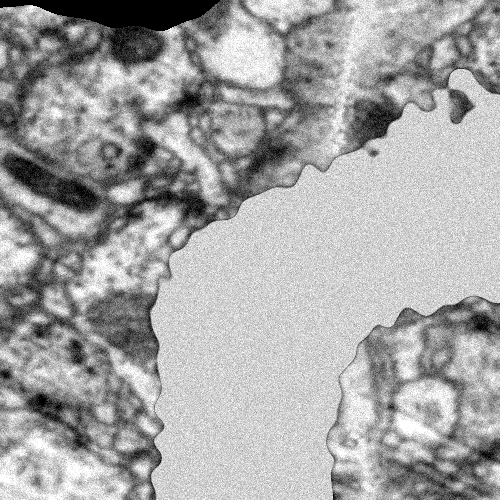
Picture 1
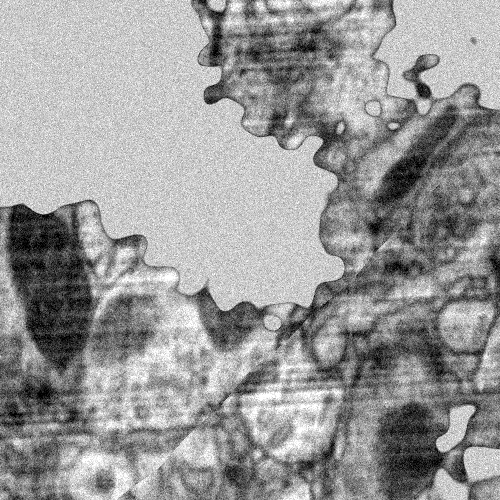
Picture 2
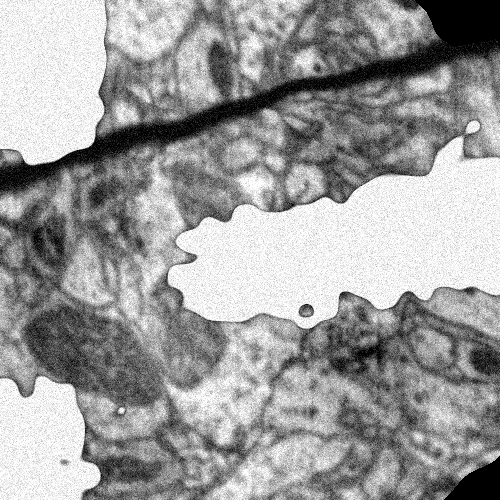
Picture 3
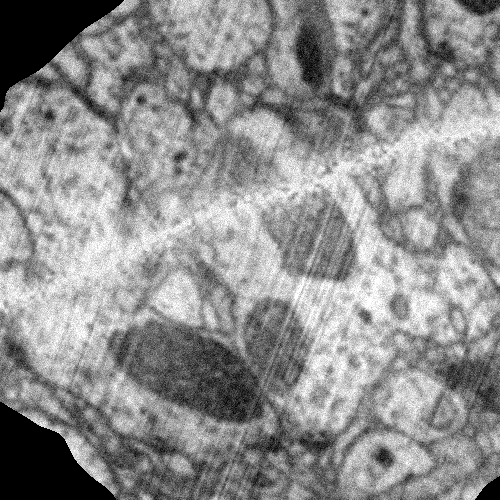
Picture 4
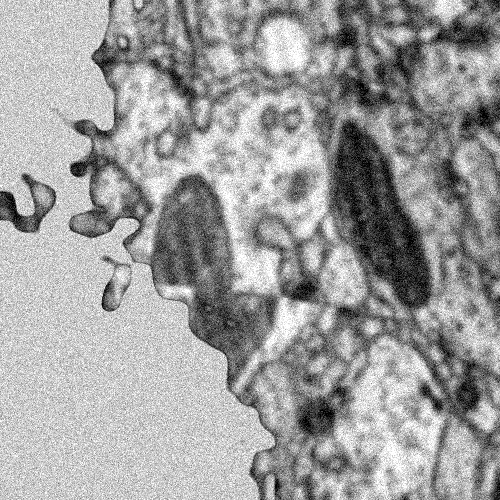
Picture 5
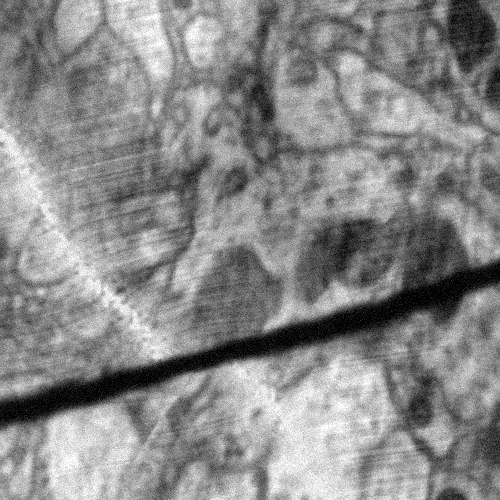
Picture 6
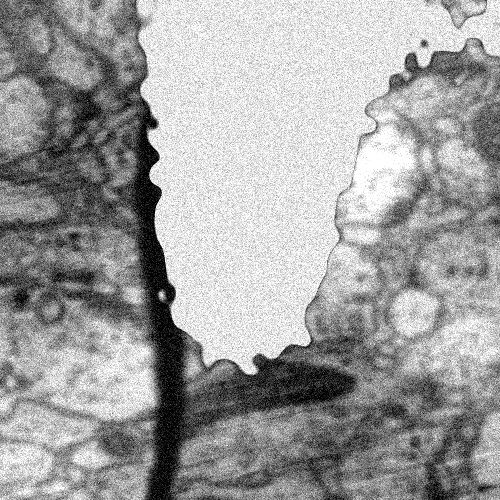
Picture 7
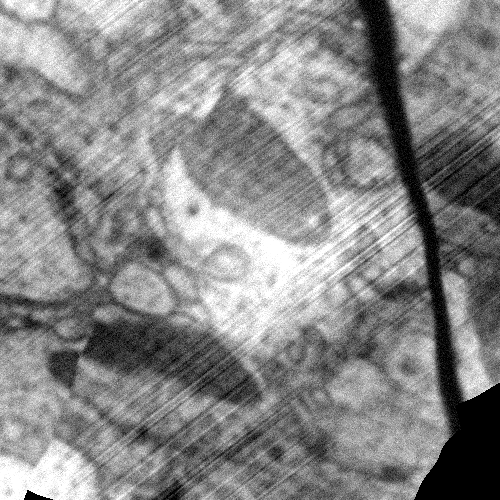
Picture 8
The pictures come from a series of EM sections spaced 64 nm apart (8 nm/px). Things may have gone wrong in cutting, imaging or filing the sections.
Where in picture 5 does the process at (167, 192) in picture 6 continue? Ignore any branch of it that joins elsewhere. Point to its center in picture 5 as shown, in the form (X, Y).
(111, 193)

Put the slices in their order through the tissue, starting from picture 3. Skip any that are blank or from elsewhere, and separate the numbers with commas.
3, 6, 4, 2, 1, 5, 8, 7

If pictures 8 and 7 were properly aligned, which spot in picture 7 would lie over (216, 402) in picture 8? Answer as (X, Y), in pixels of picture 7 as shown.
(311, 408)

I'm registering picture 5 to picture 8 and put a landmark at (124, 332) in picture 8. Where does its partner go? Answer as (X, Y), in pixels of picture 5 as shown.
(385, 262)

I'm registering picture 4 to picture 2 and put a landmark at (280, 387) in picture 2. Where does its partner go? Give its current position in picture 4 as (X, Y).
(420, 290)

